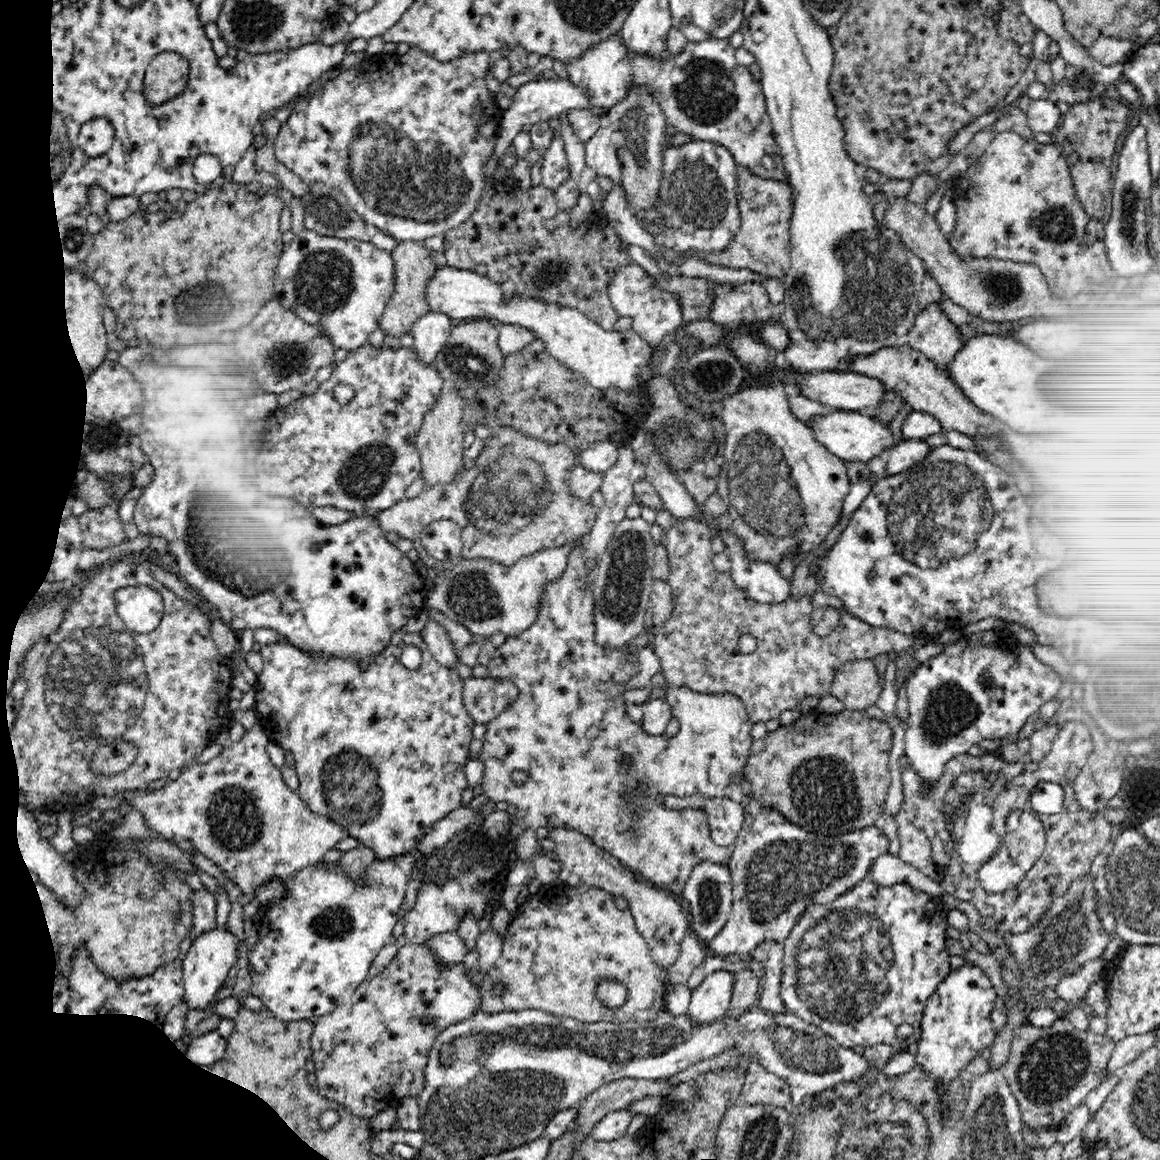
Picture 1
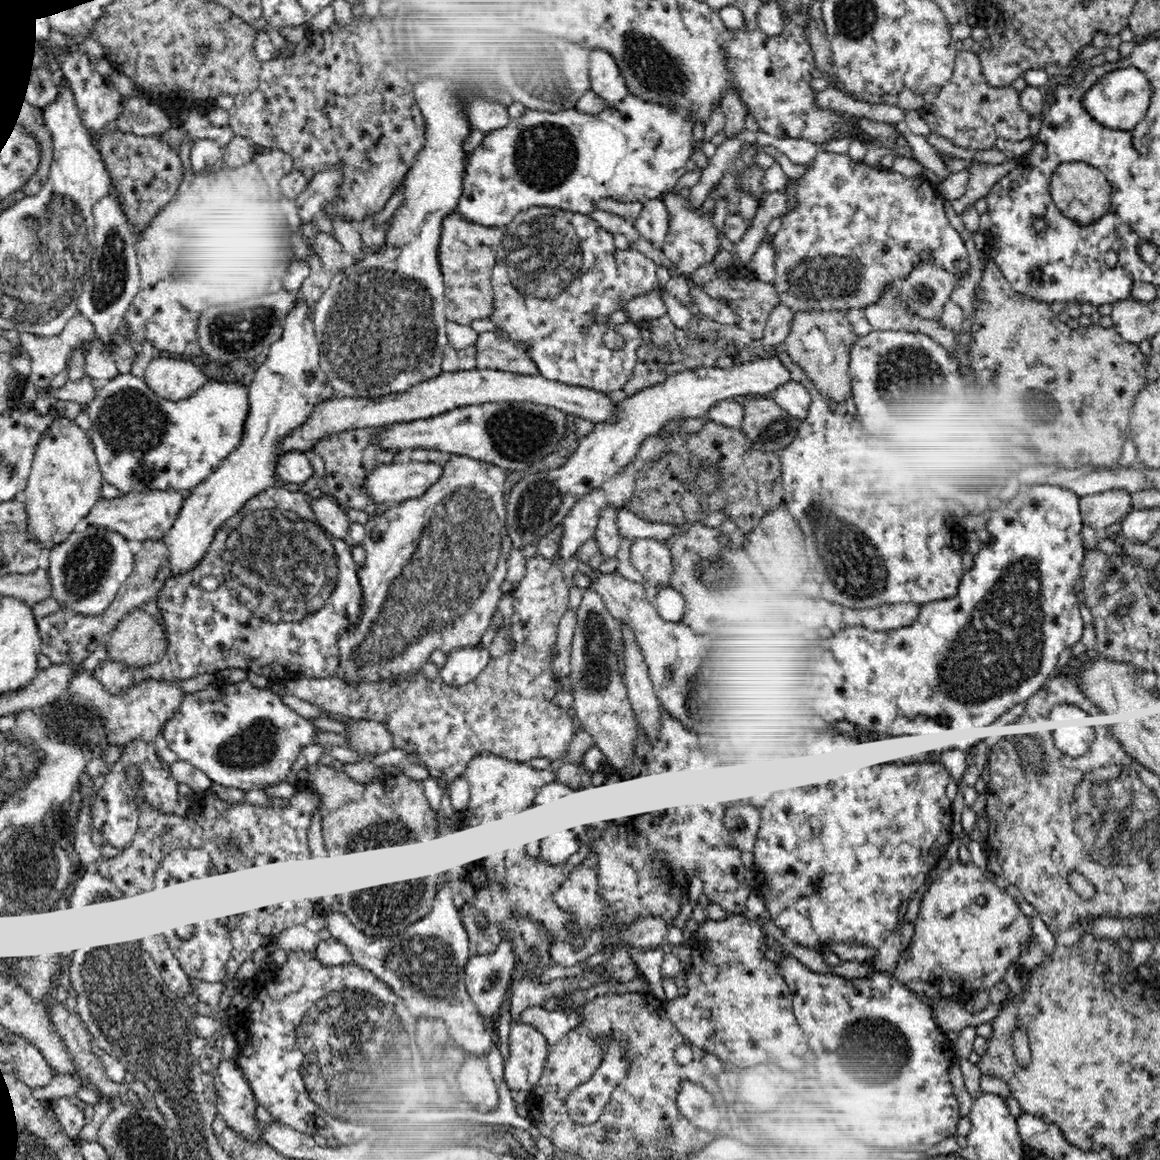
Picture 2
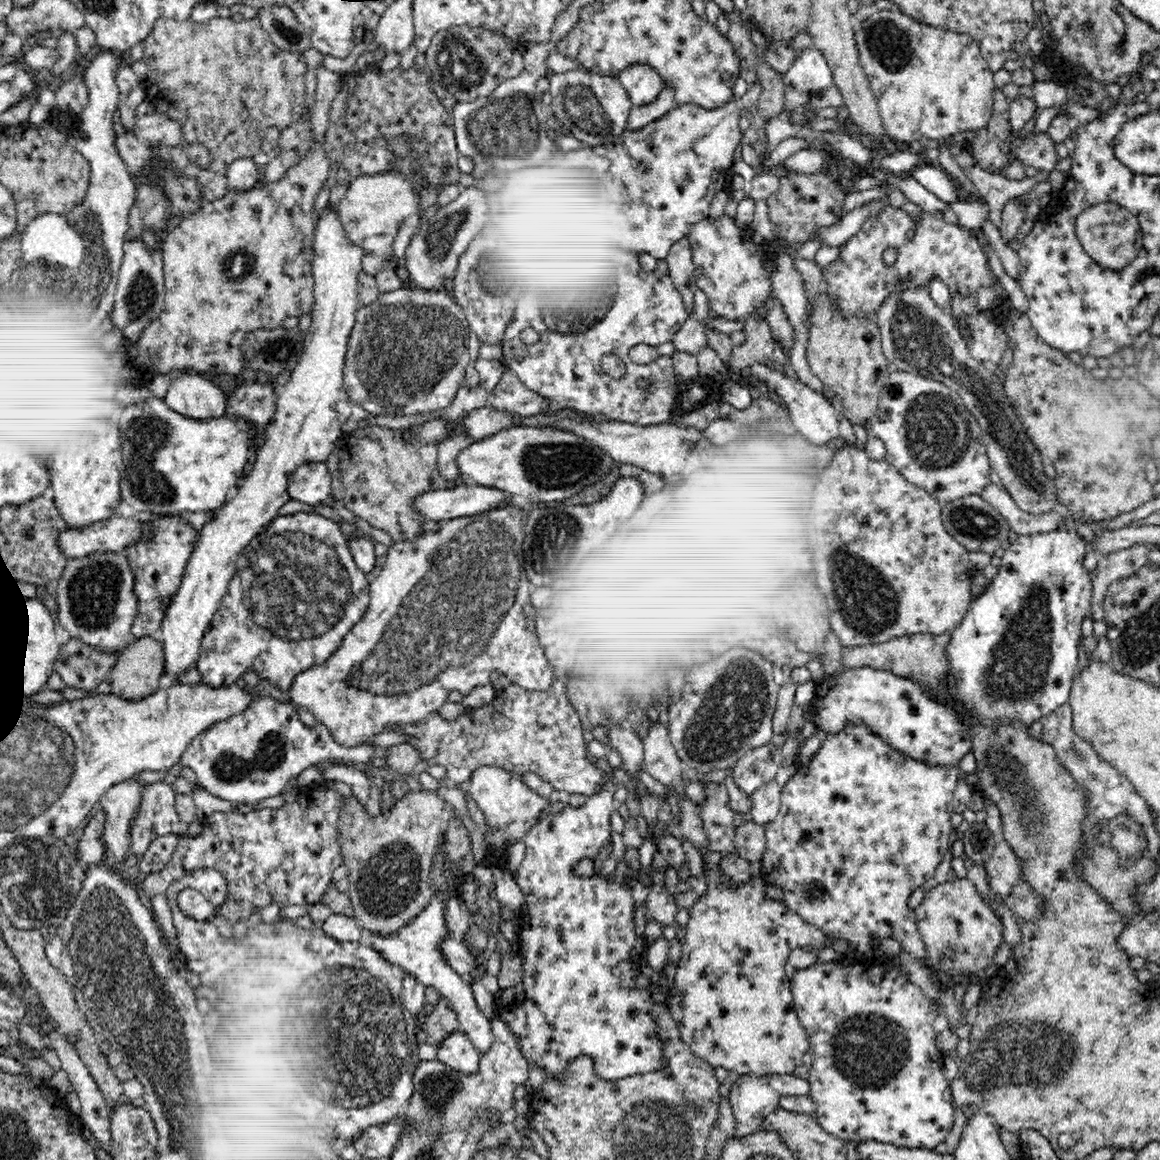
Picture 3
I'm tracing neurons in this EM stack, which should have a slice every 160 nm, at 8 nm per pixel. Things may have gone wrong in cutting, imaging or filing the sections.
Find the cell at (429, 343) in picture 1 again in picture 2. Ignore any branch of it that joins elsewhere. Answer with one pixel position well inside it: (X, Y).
(794, 398)

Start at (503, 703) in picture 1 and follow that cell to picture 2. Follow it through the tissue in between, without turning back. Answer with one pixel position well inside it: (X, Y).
(742, 821)

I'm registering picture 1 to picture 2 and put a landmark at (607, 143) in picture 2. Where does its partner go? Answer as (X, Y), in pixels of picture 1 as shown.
(640, 71)

